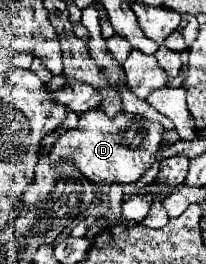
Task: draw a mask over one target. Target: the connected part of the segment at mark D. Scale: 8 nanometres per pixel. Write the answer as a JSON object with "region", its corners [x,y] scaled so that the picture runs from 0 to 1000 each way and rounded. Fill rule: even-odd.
{"region":[[[427,417],[388,439],[359,492],[320,492],[282,515],[243,568],[243,598],[252,621],[350,614],[408,674],[466,697],[631,697],[670,689],[748,621],[786,508],[796,485],[660,432],[583,424],[544,455],[495,417]]]}

